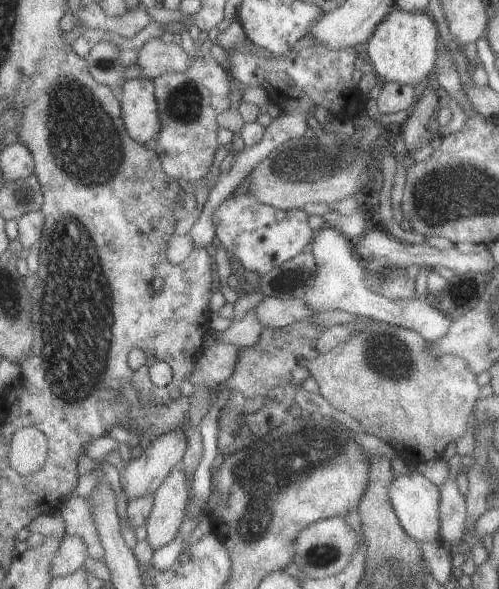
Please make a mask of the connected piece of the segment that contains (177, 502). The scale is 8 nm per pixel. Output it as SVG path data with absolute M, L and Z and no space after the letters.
M178 462L174 468L168 472L168 476L164 478L162 484L158 486L156 492L153 494L153 502L146 517L145 524L145 541L150 546L152 553L162 546L166 546L178 532L178 526L182 522L184 516L184 509L189 497L189 479L184 474L182 465Z

